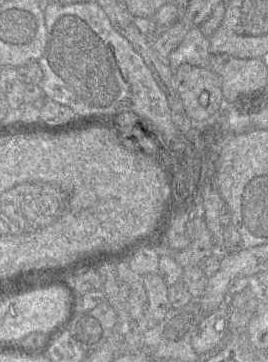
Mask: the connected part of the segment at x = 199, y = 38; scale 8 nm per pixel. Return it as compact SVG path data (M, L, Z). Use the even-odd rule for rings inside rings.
M199 26L190 29L180 45L171 52L167 63L175 71L182 64L209 68L210 60L209 38L204 36Z

